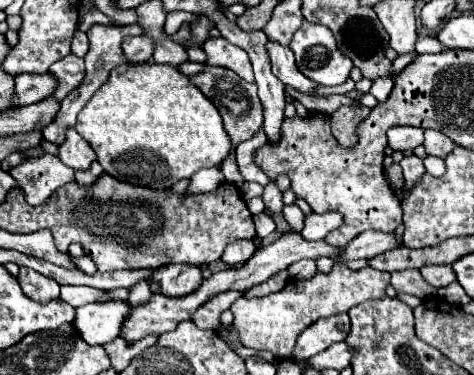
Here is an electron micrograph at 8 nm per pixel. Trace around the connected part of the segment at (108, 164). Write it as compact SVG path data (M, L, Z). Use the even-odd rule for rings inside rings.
M121 64L111 70L107 82L91 96L77 116L75 130L91 144L99 164L111 176L155 190L171 188L183 178L191 178L201 168L221 166L231 150L229 134L223 128L217 108L189 84L189 78L169 64Z

